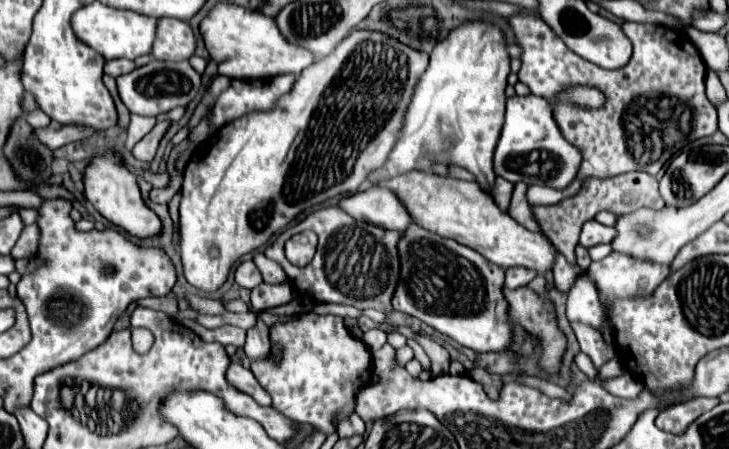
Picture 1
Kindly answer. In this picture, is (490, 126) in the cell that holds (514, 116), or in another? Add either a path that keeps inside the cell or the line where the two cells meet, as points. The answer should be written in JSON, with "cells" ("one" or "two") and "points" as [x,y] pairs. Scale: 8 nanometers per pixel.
{"cells":"two","points":[[496,177],[492,169],[493,156],[495,146],[499,141],[501,128],[504,122],[506,101],[508,99]]}

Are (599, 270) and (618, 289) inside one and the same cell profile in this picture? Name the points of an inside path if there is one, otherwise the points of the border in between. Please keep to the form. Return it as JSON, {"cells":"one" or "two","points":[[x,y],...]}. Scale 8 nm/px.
{"cells":"one","points":[[610,278]]}

